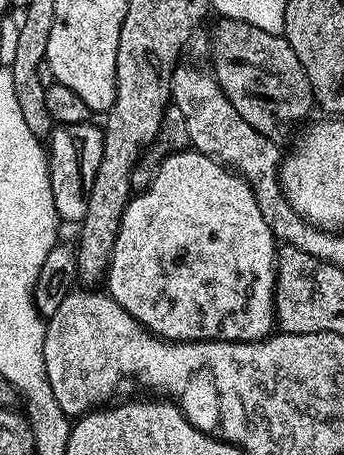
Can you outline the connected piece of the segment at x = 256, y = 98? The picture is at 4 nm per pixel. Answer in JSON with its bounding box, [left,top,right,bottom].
[210,17,315,135]

